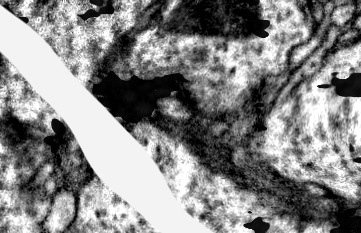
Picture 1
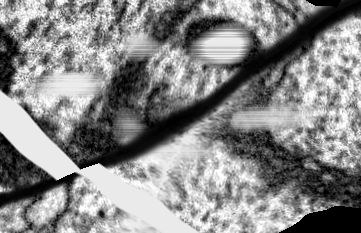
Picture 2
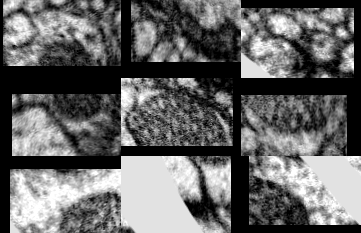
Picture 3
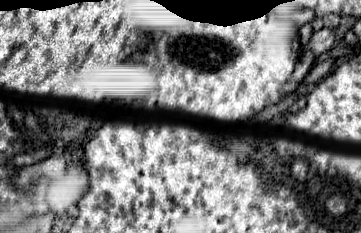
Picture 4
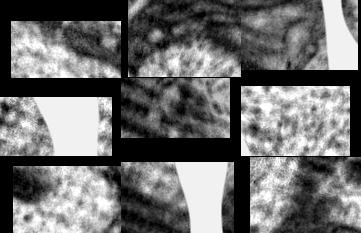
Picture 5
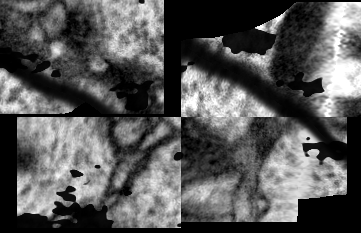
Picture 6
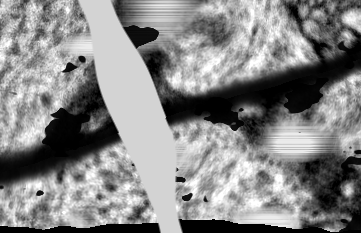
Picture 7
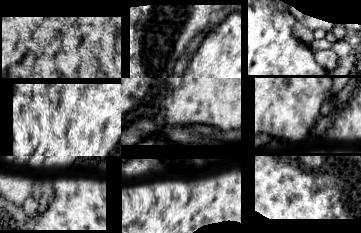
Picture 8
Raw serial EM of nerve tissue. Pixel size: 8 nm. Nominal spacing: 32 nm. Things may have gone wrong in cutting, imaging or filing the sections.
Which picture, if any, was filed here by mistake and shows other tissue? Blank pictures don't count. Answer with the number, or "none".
3

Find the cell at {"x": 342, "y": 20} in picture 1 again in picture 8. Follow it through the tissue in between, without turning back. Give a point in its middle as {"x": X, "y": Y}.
{"x": 328, "y": 59}

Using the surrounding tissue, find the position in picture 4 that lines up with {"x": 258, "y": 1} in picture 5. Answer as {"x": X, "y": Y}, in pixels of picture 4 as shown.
{"x": 22, "y": 159}

